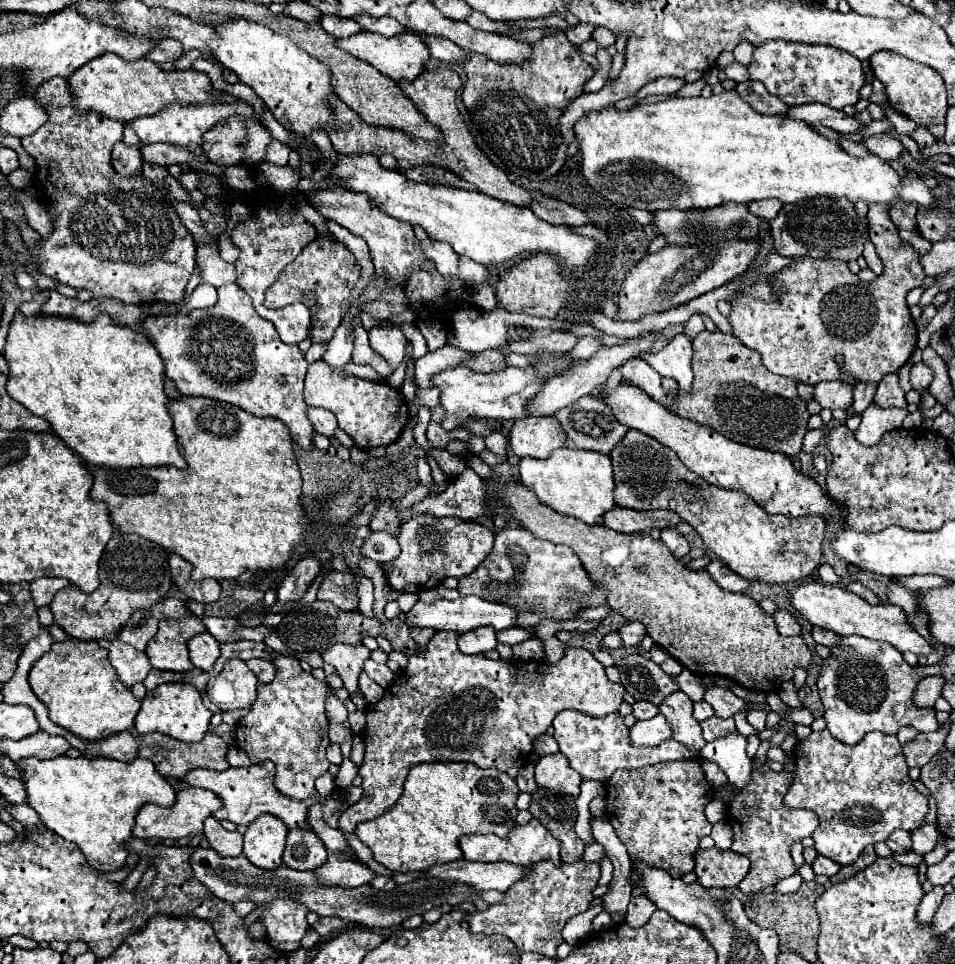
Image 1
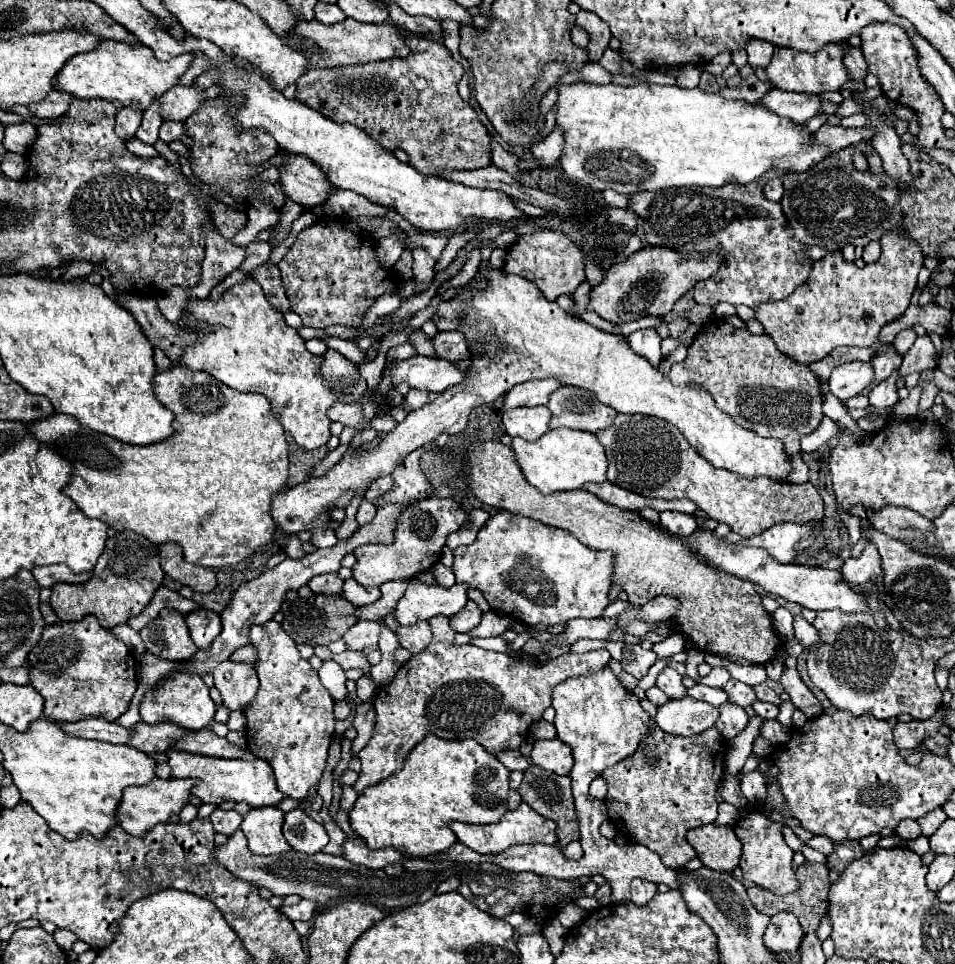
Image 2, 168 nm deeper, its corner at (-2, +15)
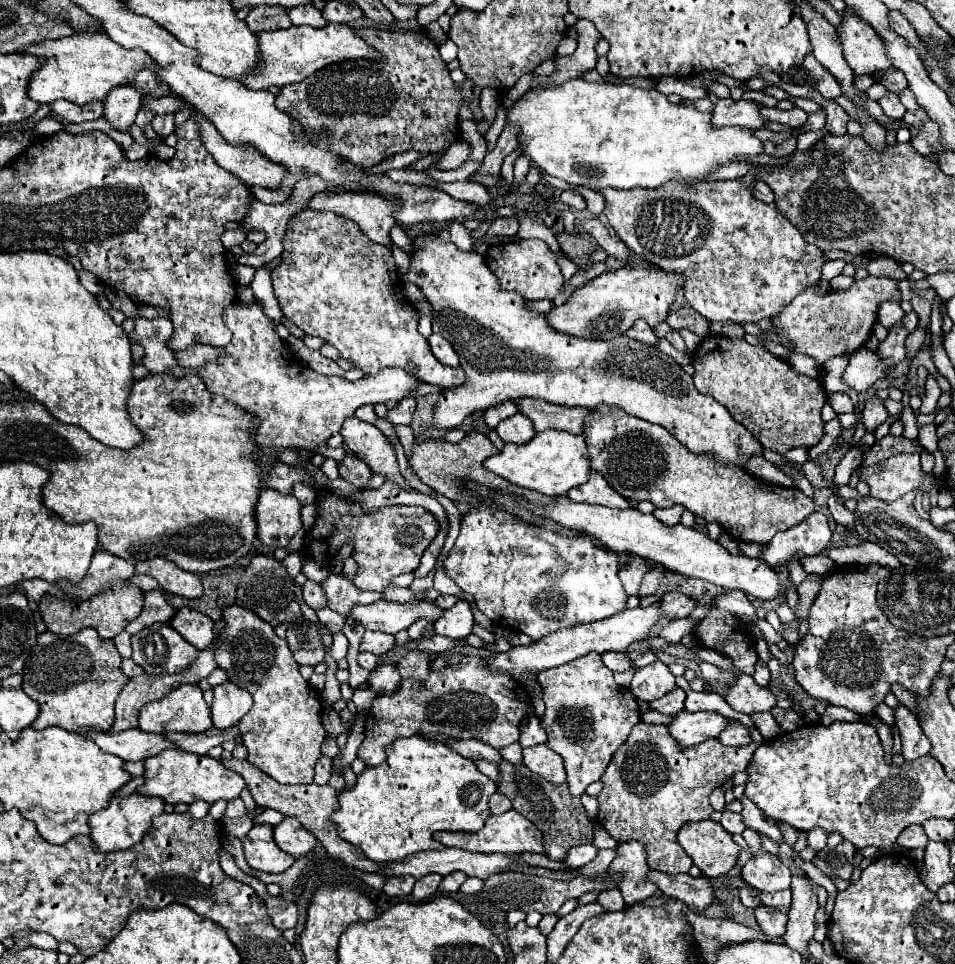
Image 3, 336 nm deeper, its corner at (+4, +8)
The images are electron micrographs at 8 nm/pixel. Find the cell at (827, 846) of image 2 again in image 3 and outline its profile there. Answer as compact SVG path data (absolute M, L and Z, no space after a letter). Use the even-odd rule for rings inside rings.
M814 827L814 829L810 829L810 833L808 833L808 845L810 845L814 851L820 851L820 849L826 847L826 837L828 837L828 833L826 833L824 829Z

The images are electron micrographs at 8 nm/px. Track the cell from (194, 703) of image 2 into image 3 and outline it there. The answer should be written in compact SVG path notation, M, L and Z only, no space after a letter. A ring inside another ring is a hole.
M180 685L172 689L164 699L152 701L140 709L138 727L148 733L202 733L212 727L210 707L202 699L202 691L198 685Z

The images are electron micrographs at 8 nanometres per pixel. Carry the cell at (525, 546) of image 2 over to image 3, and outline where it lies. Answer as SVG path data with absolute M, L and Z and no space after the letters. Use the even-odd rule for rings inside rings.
M480 505L474 507L468 515L462 517L460 535L444 559L446 575L466 593L476 599L476 607L494 623L506 625L518 633L532 637L538 641L562 627L574 627L580 623L592 623L596 619L612 617L626 609L628 595L618 579L620 561L612 551L604 551L594 545L588 535L560 535L556 531L548 531L536 525L530 525L516 519L514 513L494 507Z

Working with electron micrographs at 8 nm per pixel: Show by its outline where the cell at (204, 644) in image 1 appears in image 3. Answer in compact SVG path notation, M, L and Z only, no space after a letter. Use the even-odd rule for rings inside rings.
M182 607L176 611L176 615L172 617L170 625L188 641L192 643L196 649L204 651L206 647L210 647L214 643L214 621L190 607Z

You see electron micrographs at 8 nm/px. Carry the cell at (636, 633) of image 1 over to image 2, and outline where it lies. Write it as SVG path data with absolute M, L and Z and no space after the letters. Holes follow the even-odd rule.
M658 596L648 604L640 606L636 618L642 622L662 622L674 614L674 608L678 608L676 600L672 600L670 596Z

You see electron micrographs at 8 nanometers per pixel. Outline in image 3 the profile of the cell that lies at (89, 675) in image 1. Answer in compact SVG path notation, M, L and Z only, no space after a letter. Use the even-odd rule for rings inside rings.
M82 629L72 637L42 633L24 667L22 689L40 705L34 729L62 727L74 733L108 731L114 723L114 701L128 683L120 669L122 657L112 641L100 639L96 629Z

